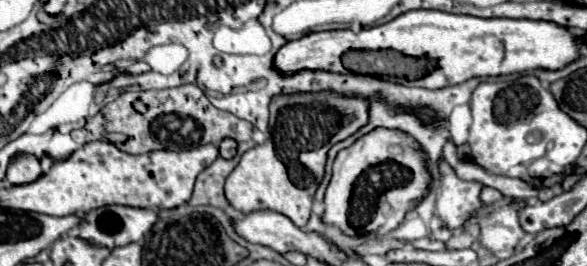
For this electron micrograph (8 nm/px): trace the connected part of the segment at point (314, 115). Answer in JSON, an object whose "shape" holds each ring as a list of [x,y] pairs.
{"shape":[[[334,90],[278,94],[270,102],[270,138],[248,152],[226,180],[226,198],[242,214],[274,210],[304,228],[318,184],[324,178],[328,150],[356,134],[370,120],[366,96],[346,96]]]}

